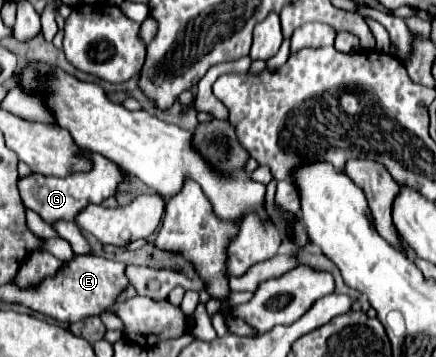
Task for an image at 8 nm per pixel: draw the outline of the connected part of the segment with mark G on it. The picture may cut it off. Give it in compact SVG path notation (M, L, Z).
M90 152L90 158L94 158L94 168L86 174L72 174L66 178L52 178L52 176L40 176L32 174L18 180L20 198L26 208L34 210L44 222L54 224L58 220L76 220L76 216L88 206L88 204L100 204L102 200L114 196L118 184L122 182L122 170L104 158L102 154Z

